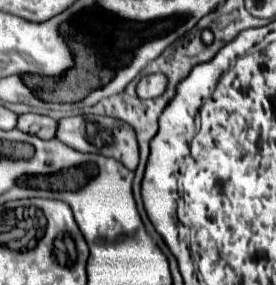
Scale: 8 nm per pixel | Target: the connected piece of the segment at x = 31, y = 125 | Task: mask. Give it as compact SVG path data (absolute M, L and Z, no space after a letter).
M26 113L26 115L20 115L20 119L18 119L20 131L36 135L40 139L54 139L56 127L58 127L56 119L46 117L46 115L38 115L38 113Z

